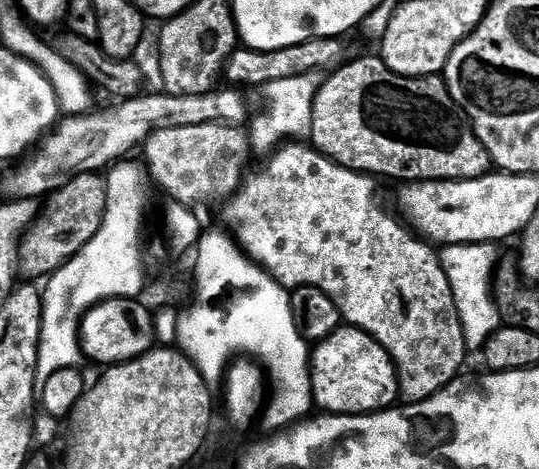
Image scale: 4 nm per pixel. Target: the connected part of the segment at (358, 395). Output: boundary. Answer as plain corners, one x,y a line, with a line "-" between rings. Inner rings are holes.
350,324
340,325
310,355
311,397
328,414
374,414
400,397
395,365
377,340

